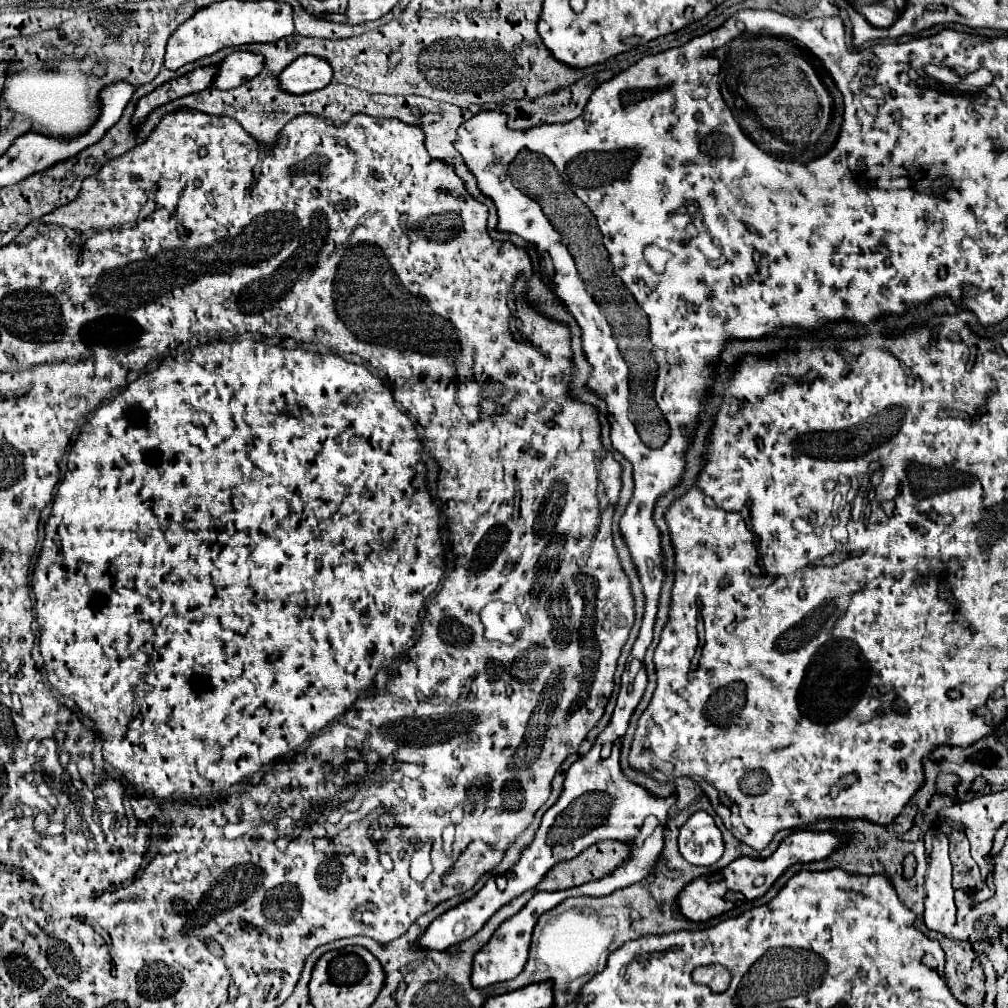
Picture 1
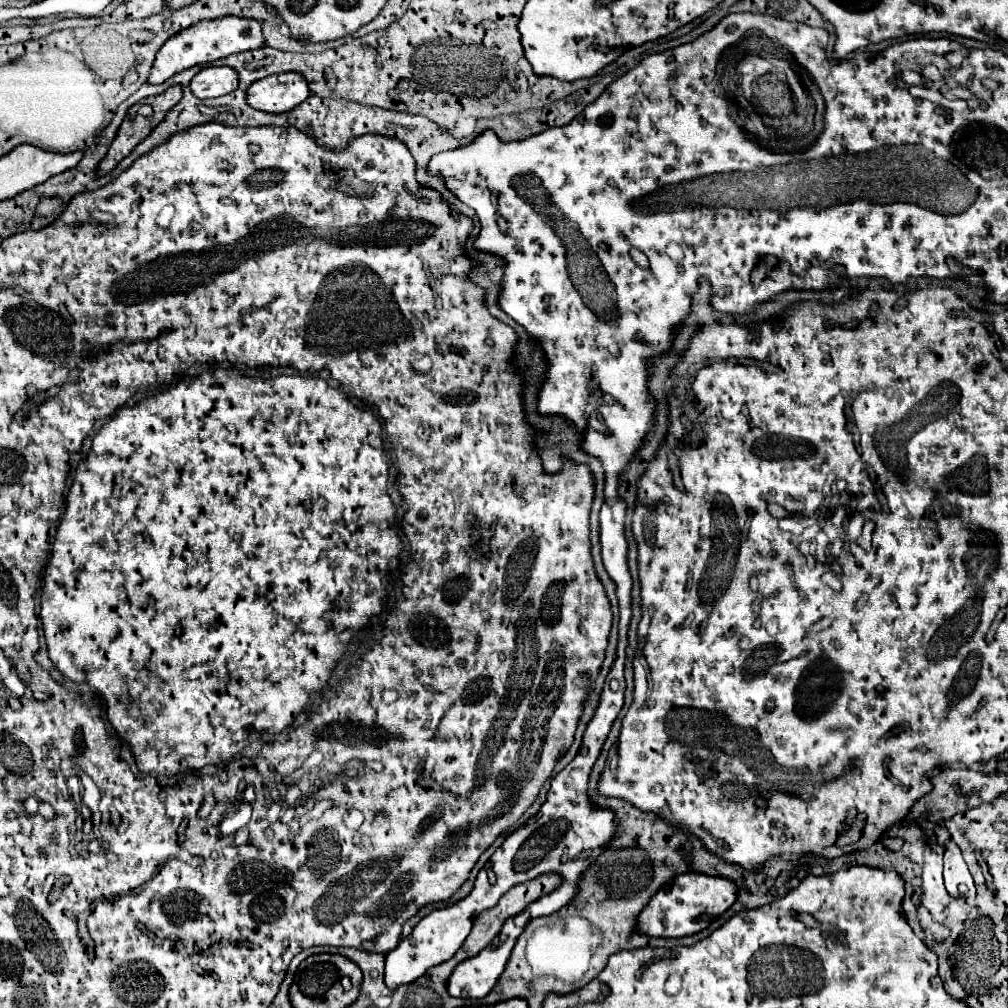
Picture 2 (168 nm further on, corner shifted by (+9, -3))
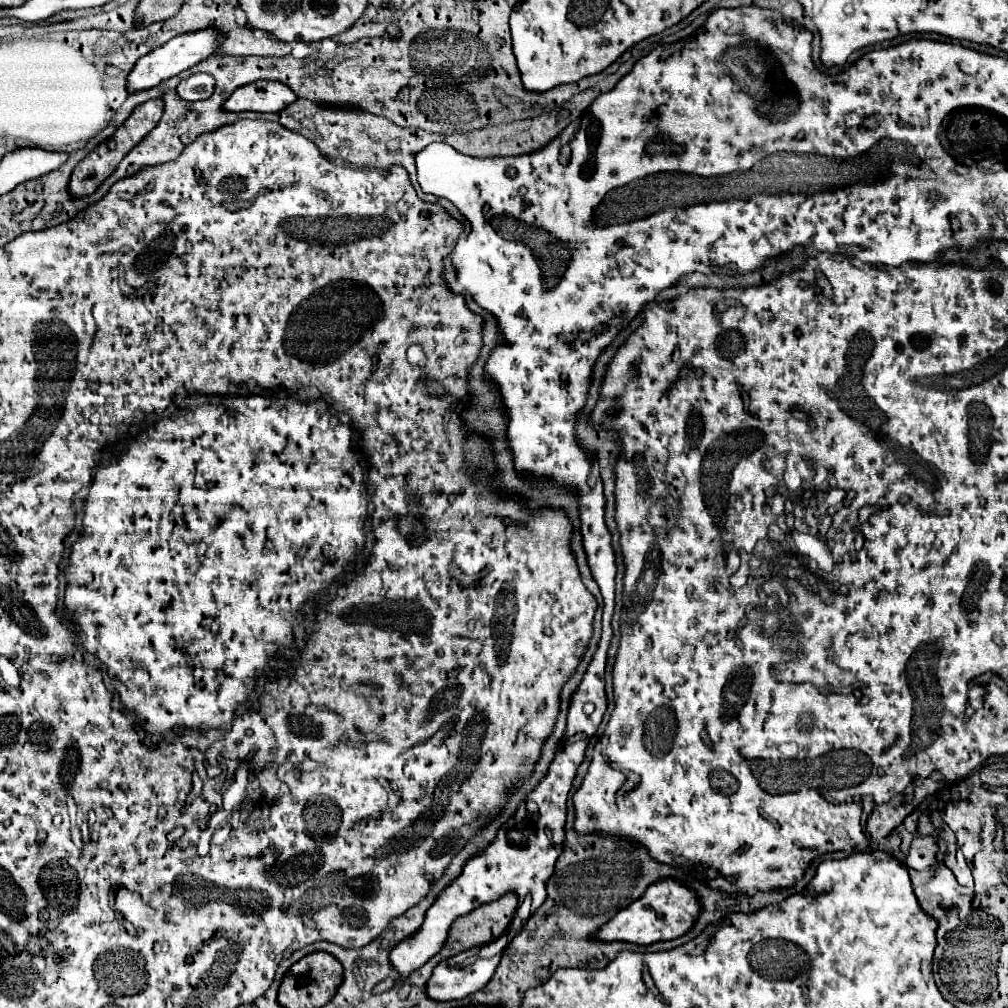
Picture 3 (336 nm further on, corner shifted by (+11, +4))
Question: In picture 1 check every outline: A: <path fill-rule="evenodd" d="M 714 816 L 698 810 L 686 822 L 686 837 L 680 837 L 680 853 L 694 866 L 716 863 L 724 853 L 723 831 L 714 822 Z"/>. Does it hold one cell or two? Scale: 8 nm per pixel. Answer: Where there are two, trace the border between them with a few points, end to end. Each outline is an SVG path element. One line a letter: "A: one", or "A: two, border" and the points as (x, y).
A: one

